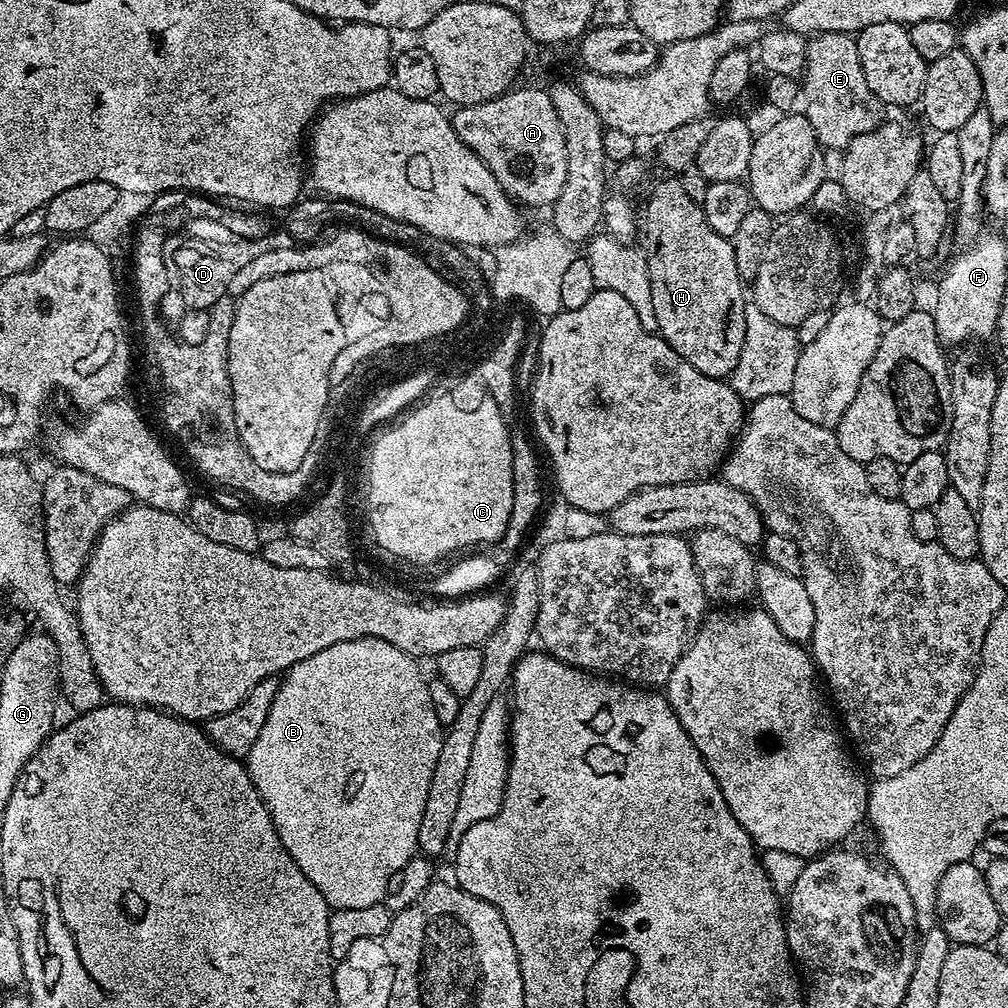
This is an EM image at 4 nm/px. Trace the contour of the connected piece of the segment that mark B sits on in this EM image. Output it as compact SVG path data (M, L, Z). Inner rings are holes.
M372 636L354 638L346 642L338 642L336 647L318 650L318 654L310 654L302 662L288 669L281 679L280 689L270 706L270 714L266 718L266 726L262 726L262 734L250 746L246 757L246 767L264 805L270 810L270 818L274 822L274 830L278 830L278 838L282 846L294 858L298 870L318 886L318 894L326 898L329 909L345 908L358 910L361 906L374 906L383 901L388 893L388 879L406 862L417 855L416 839L418 838L418 822L422 822L422 810L426 806L426 790L430 790L430 774L434 774L434 762L438 762L438 750L442 750L445 729L440 726L434 714L433 703L427 689L428 680L422 673L416 672L417 657L392 648L390 642L375 640Z

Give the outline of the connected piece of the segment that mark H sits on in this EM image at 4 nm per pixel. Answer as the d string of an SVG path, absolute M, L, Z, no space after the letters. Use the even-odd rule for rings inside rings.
M668 179L672 180L660 180L653 186L652 193L649 194L648 201L644 204L644 220L642 216L642 236L644 232L642 251L646 258L648 273L650 274L650 298L654 298L654 318L658 318L656 332L679 356L686 358L686 362L690 362L690 366L694 366L694 370L698 370L715 380L724 380L731 377L734 366L738 366L738 358L742 354L742 342L746 338L746 314L744 313L746 307L746 284L738 274L738 265L734 262L734 250L732 249L731 239L722 234L714 234L714 230L710 230L710 222L706 222L706 214L703 207L694 203L687 196L686 190L682 190L679 179Z

